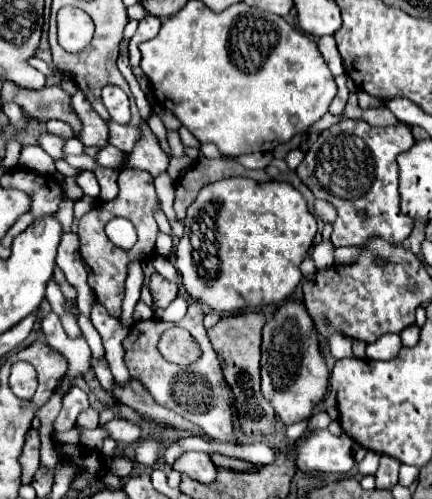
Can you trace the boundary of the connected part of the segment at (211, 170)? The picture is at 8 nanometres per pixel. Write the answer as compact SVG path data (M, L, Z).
M198 158L194 166L176 182L176 200L174 200L174 210L176 218L182 222L186 218L186 208L194 202L198 192L216 180L230 178L230 176L252 176L256 182L268 182L272 180L266 170L246 170L244 166L236 162L226 162L226 160L208 160L208 158Z

